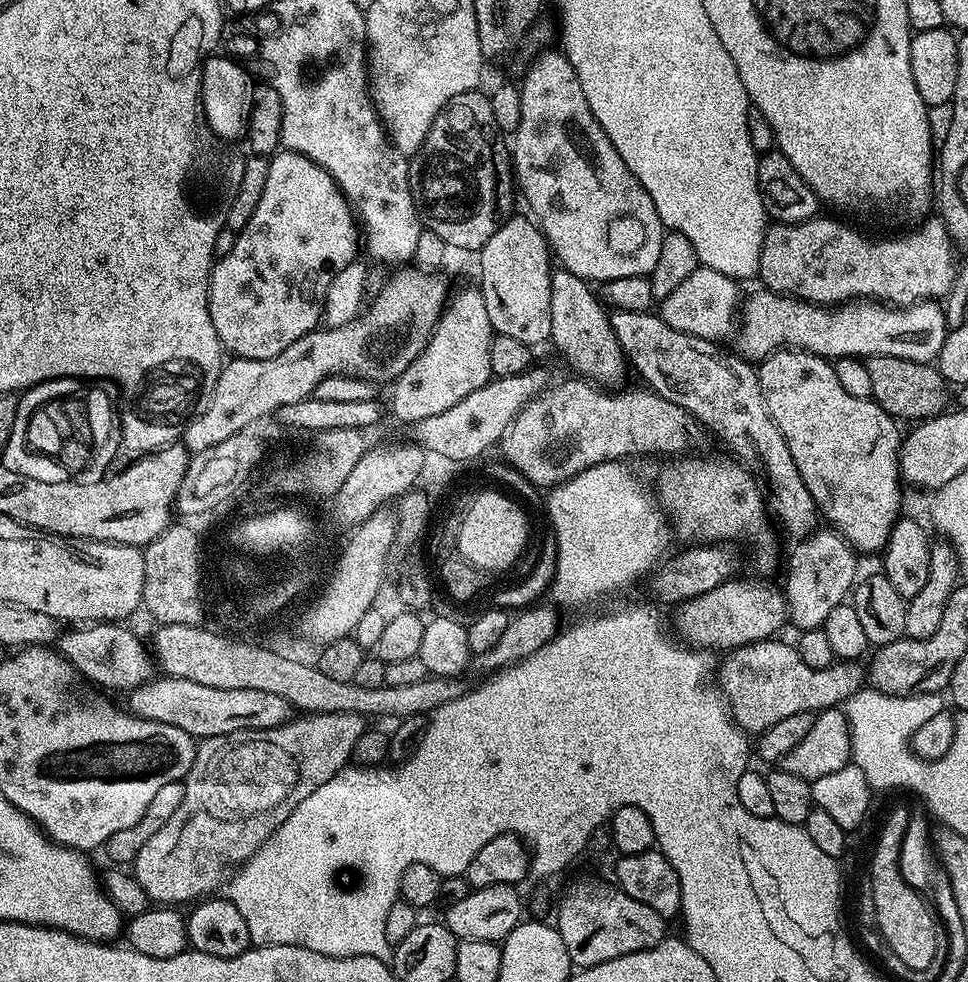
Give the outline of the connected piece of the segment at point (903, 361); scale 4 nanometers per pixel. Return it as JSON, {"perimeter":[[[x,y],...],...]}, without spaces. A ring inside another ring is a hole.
{"perimeter":[[[869,356],[864,360],[864,365],[866,370],[870,370],[871,399],[875,400],[878,406],[882,406],[882,410],[886,410],[886,414],[890,414],[897,422],[931,420],[949,407],[950,384],[931,363],[893,356]]]}

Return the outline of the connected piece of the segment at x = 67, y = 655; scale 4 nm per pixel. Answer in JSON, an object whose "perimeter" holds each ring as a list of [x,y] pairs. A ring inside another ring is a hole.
{"perimeter":[[[92,622],[87,626],[72,626],[58,641],[58,651],[81,677],[93,680],[100,688],[113,688],[121,694],[141,688],[154,676],[154,657],[149,645],[144,644],[120,622]]]}

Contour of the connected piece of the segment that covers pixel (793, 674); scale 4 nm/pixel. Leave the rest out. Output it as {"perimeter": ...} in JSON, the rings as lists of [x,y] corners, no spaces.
{"perimeter":[[[780,638],[759,640],[746,646],[738,646],[727,653],[724,661],[718,664],[718,687],[724,693],[728,708],[736,725],[745,734],[765,732],[774,722],[782,722],[782,718],[790,718],[790,714],[811,712],[819,714],[826,708],[835,708],[853,699],[865,687],[866,668],[856,660],[834,662],[822,670],[814,670],[814,666],[806,666],[791,644],[783,644]]]}

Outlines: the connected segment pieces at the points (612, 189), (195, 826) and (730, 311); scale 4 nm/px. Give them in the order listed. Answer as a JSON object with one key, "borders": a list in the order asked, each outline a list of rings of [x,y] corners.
{"borders":[[[[544,50],[528,68],[524,81],[519,81],[522,102],[522,122],[510,140],[510,159],[518,188],[524,191],[524,200],[532,207],[531,215],[544,234],[559,267],[565,272],[589,282],[607,282],[614,278],[651,277],[658,266],[658,254],[662,254],[662,242],[666,235],[664,223],[658,218],[650,194],[638,182],[638,178],[622,162],[614,150],[610,138],[594,118],[582,94],[582,86],[574,74],[574,66],[563,51]]],[[[317,712],[297,715],[287,724],[277,728],[242,730],[234,734],[222,734],[201,739],[196,749],[194,762],[190,766],[187,776],[183,779],[186,794],[182,797],[182,806],[178,806],[178,810],[174,810],[174,814],[170,817],[170,822],[166,822],[166,826],[162,826],[162,830],[158,830],[158,834],[154,834],[154,838],[150,838],[150,842],[146,842],[146,846],[142,846],[142,850],[138,850],[136,859],[130,865],[132,875],[135,876],[138,886],[142,886],[142,890],[148,895],[149,901],[160,906],[184,906],[180,904],[186,903],[187,900],[196,902],[201,898],[211,897],[215,893],[212,892],[215,888],[223,889],[232,873],[241,864],[245,864],[276,833],[278,826],[282,826],[282,822],[286,822],[286,818],[290,818],[290,814],[294,814],[294,810],[300,805],[302,798],[306,798],[311,792],[318,790],[318,786],[330,782],[330,778],[334,778],[346,767],[352,760],[354,744],[358,742],[358,738],[361,738],[365,731],[365,717],[354,712]]],[[[697,266],[690,275],[666,298],[659,301],[658,315],[666,326],[678,330],[682,334],[690,334],[694,338],[708,339],[715,342],[724,342],[731,337],[738,328],[738,313],[742,308],[741,285],[731,276],[722,274],[713,268]]]]}

